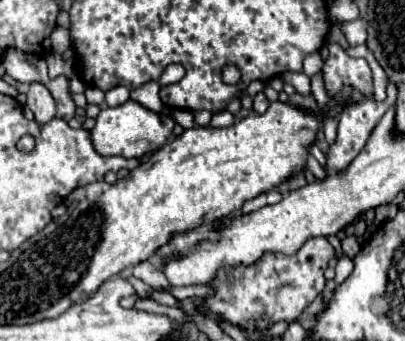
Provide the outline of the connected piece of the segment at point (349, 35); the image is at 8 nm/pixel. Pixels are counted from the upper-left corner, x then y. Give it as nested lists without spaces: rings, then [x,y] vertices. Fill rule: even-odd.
[[[356,18],[352,22],[344,22],[342,30],[344,30],[344,36],[346,36],[346,40],[348,40],[348,44],[352,48],[366,42],[366,20],[364,18]]]

